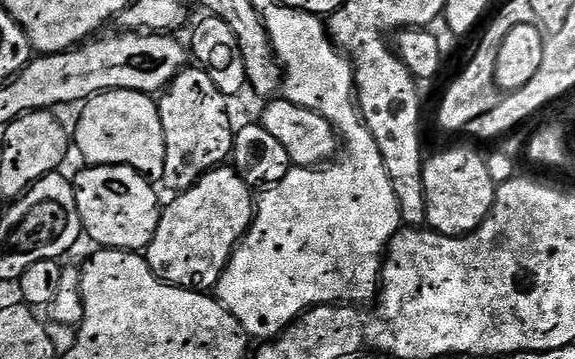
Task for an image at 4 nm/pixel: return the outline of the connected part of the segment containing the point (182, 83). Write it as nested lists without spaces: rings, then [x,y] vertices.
[[[197,66],[183,68],[170,87],[161,93],[157,101],[164,130],[164,174],[161,183],[167,184],[171,193],[187,192],[200,178],[204,178],[204,174],[208,174],[213,168],[223,167],[231,159],[236,124],[230,121],[230,108],[226,104],[229,104],[228,97],[216,90],[216,82],[212,82],[206,71]]]

